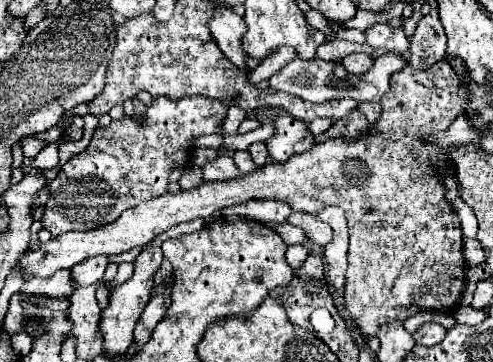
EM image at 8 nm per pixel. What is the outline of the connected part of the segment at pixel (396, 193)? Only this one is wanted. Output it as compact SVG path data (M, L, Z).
M441 60L439 64L431 64L431 68L411 68L411 66L405 66L401 72L393 74L391 78L391 88L381 96L381 118L367 130L367 136L359 138L359 140L343 140L343 138L329 138L317 146L313 146L309 152L303 152L303 154L295 154L291 156L291 160L287 164L265 164L261 166L257 172L253 174L245 174L241 178L235 178L235 180L227 180L227 182L203 182L199 188L193 188L193 190L181 190L181 192L175 192L175 194L163 194L155 200L147 200L135 208L129 208L127 212L123 212L113 224L107 224L103 228L95 228L95 230L89 230L89 232L67 232L63 236L57 236L45 244L33 244L29 246L29 250L19 258L19 266L23 268L23 276L25 278L33 278L33 276L51 276L53 272L61 270L61 268L73 268L75 264L79 264L81 260L85 258L91 258L91 256L99 256L99 254L119 254L119 252L127 252L131 248L145 248L155 236L159 236L161 232L181 224L181 222L187 222L187 220L193 220L193 218L207 218L207 216L213 216L215 212L219 212L221 208L227 208L227 206L233 206L235 202L247 202L251 198L267 198L267 200L283 200L287 202L293 210L299 210L299 212L307 212L307 214L317 214L323 206L327 204L335 204L339 208L345 210L347 214L347 222L349 222L349 266L347 266L347 284L343 286L343 300L345 300L345 310L347 314L355 320L355 324L359 326L359 330L365 334L365 336L375 336L381 328L381 324L385 322L391 322L391 320L407 320L409 316L413 316L417 310L451 310L459 304L459 298L461 298L461 292L465 288L465 260L463 260L463 254L461 254L461 244L463 244L463 232L461 232L461 224L459 224L459 216L451 204L451 200L447 198L447 184L441 182L441 172L439 172L439 156L445 156L447 160L447 172L457 176L455 172L455 162L447 158L447 152L443 152L441 148L435 148L433 144L427 144L423 142L423 136L429 136L429 134L435 134L439 130L447 130L453 120L461 114L465 114L467 110L467 104L471 100L467 100L467 92L463 92L463 88L459 88L459 78L457 74L453 72L451 64L447 64L445 60Z

